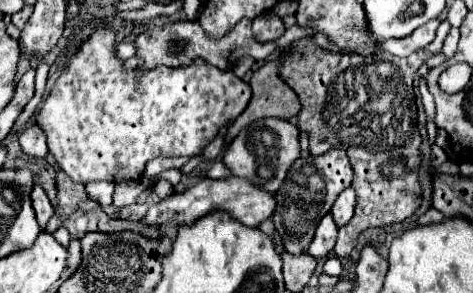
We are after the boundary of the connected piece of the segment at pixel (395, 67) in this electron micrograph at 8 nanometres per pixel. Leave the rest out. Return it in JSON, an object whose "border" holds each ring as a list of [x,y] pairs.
{"border":[[[442,19],[438,27],[436,41],[430,47],[412,53],[410,57],[396,57],[382,49],[374,55],[346,55],[346,53],[330,53],[310,39],[300,39],[292,43],[294,53],[280,65],[282,79],[296,91],[302,103],[302,111],[298,115],[298,129],[310,135],[310,153],[322,155],[328,149],[344,149],[354,167],[354,189],[358,195],[354,217],[348,225],[340,227],[338,241],[334,245],[334,253],[338,257],[348,257],[356,245],[356,237],[368,227],[382,227],[388,223],[404,221],[410,217],[420,205],[420,183],[418,183],[418,167],[420,167],[420,133],[416,121],[416,97],[412,89],[412,81],[420,65],[434,53],[442,49],[442,41],[450,31],[448,19]]]}

